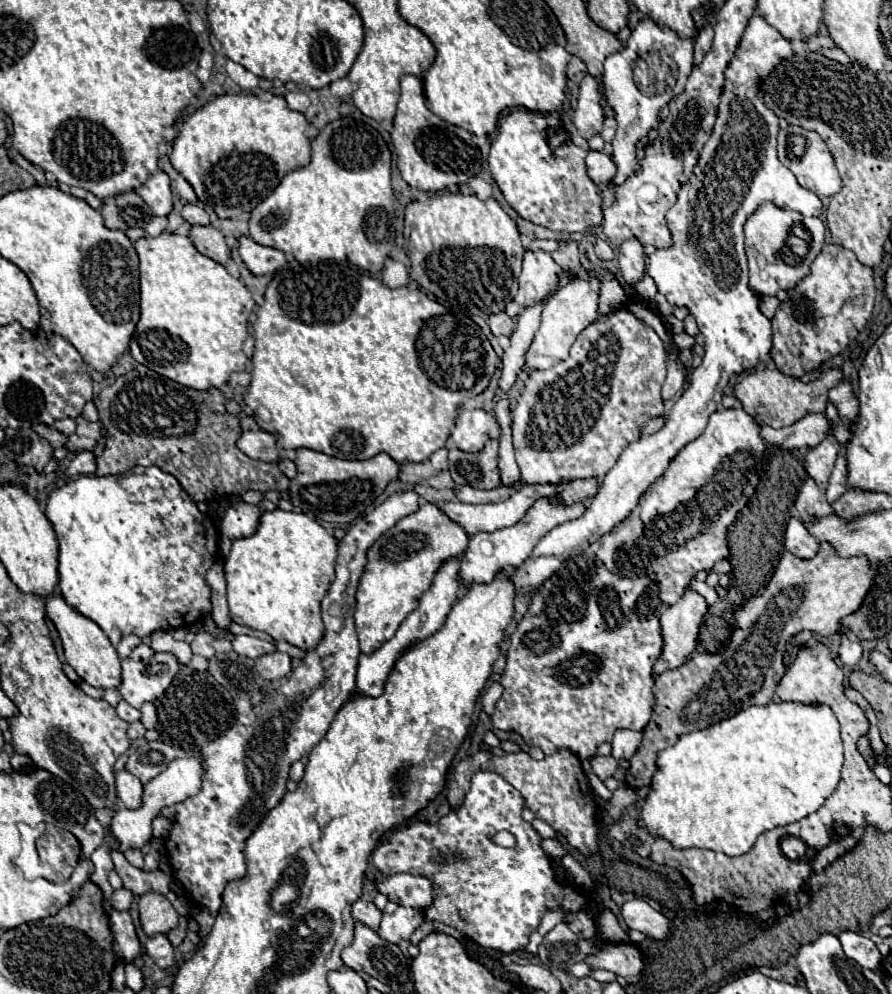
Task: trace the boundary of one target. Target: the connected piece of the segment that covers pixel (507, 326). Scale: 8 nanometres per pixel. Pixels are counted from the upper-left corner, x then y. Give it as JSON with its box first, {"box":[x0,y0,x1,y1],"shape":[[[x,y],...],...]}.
{"box":[487,311,515,335],"shape":[[[505,311],[491,315],[487,323],[489,323],[493,335],[511,335],[515,329],[515,321]]]}

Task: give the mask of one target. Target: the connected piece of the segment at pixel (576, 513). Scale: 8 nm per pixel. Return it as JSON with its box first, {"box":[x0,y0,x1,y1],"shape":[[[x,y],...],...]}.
{"box":[459,499,583,585],"shape":[[[541,499],[541,503],[535,503],[517,525],[507,527],[507,529],[499,529],[499,531],[493,531],[493,533],[475,535],[469,541],[469,549],[465,551],[463,561],[461,561],[461,571],[459,571],[461,581],[465,585],[489,583],[499,569],[511,569],[511,567],[515,569],[515,567],[519,567],[531,555],[533,547],[539,543],[539,539],[547,531],[551,531],[553,527],[557,527],[561,523],[579,519],[581,515],[583,515],[583,505],[577,505],[577,507],[553,507],[553,503],[549,503],[549,499]]]}

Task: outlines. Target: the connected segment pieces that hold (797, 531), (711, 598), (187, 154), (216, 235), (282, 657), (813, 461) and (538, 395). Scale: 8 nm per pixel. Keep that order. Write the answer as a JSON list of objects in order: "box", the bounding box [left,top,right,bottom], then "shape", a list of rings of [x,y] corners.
[{"box":[785,519,819,559],"shape":[[[789,519],[785,531],[785,547],[799,559],[813,559],[817,555],[819,543],[805,531],[799,519]]]},{"box":[691,579,719,605],"shape":[[[693,579],[693,581],[691,581],[691,585],[693,585],[693,589],[695,589],[695,591],[699,591],[699,593],[707,599],[707,603],[709,603],[709,605],[713,605],[713,603],[719,599],[719,593],[717,593],[713,587],[709,587],[707,583],[699,583],[699,581],[695,581],[695,579]]]},{"box":[171,95,309,219],"shape":[[[221,95],[197,109],[181,127],[173,141],[171,165],[189,181],[197,199],[211,207],[219,219],[239,217],[243,211],[255,209],[281,183],[289,171],[303,169],[309,163],[309,139],[305,137],[307,119],[303,113],[291,111],[283,97],[261,101],[255,95]]]},{"box":[189,225,229,265],"shape":[[[193,225],[189,231],[189,237],[191,237],[193,245],[197,247],[197,251],[211,257],[213,261],[225,265],[225,261],[229,259],[229,247],[225,243],[225,237],[215,227]]]},{"box":[255,651,291,681],"shape":[[[273,651],[273,653],[267,653],[267,655],[259,657],[255,661],[255,667],[257,667],[257,671],[263,679],[275,681],[275,679],[285,677],[291,671],[291,657],[287,653]]]},{"box":[807,435,841,491],"shape":[[[827,435],[817,447],[809,449],[807,453],[807,473],[813,477],[813,481],[817,483],[817,487],[821,491],[827,489],[827,481],[829,481],[829,475],[835,467],[835,457],[839,453],[841,445],[833,439],[833,435]]]},{"box":[513,309,665,483],"shape":[[[619,309],[613,311],[609,315],[607,321],[603,323],[591,323],[585,331],[579,333],[579,337],[575,339],[571,351],[571,355],[565,361],[559,361],[557,365],[553,365],[551,369],[539,369],[539,371],[531,371],[529,377],[523,383],[523,389],[517,397],[517,405],[513,409],[513,447],[517,453],[517,465],[521,469],[521,481],[523,483],[561,483],[565,479],[585,479],[585,477],[595,477],[597,481],[601,481],[607,471],[617,463],[621,451],[637,441],[641,437],[641,427],[653,419],[653,417],[661,417],[663,415],[663,399],[661,399],[661,385],[665,381],[665,351],[663,351],[663,343],[657,337],[657,333],[649,327],[645,327],[645,323],[641,323],[637,317],[629,315],[627,309]]]}]

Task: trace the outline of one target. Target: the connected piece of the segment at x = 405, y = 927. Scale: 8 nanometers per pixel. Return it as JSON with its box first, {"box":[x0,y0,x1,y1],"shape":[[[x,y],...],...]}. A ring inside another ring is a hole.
{"box":[377,907,423,943],"shape":[[[397,907],[393,915],[383,913],[381,925],[377,929],[377,935],[389,943],[399,943],[407,941],[411,933],[423,923],[423,913],[417,909],[407,909],[407,907]]]}

